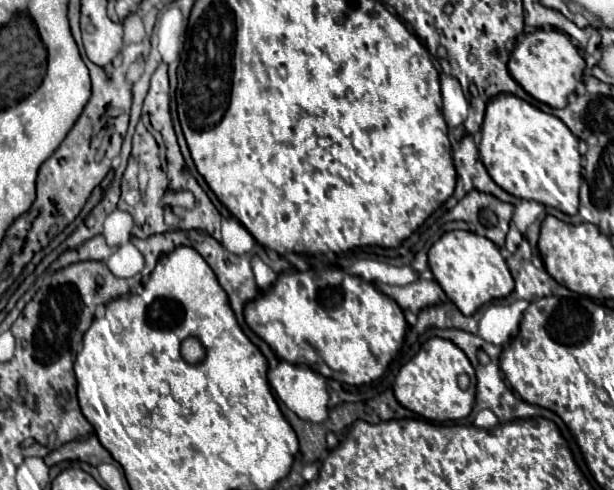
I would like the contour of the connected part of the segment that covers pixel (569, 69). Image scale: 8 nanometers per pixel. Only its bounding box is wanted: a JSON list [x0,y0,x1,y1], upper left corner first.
[507,30,585,108]

